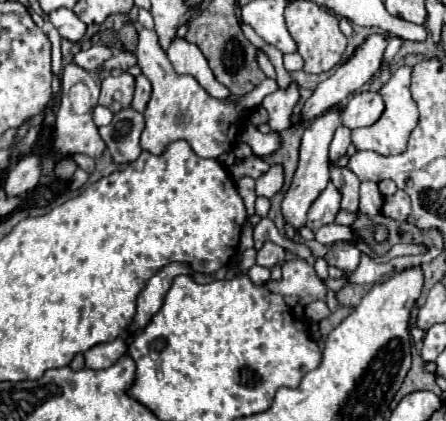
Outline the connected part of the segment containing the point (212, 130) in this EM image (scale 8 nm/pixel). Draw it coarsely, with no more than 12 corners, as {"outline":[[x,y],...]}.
{"outline":[[140,27],[138,65],[152,83],[140,147],[184,139],[198,157],[234,147],[274,79],[216,99],[178,75],[156,31]]}

